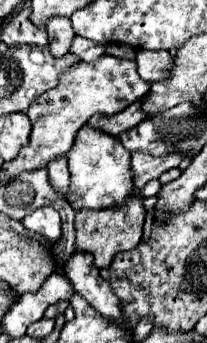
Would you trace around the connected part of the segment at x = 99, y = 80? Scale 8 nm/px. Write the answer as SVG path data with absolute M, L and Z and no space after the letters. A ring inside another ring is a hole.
M104 54L90 64L76 62L58 76L58 86L36 98L26 112L32 122L30 142L22 148L22 154L28 156L28 168L44 168L48 160L66 154L72 148L74 134L90 120L90 116L118 114L128 104L144 98L148 90L150 84L138 76L134 60L120 60Z

